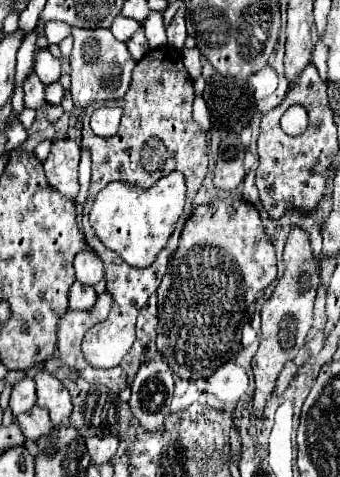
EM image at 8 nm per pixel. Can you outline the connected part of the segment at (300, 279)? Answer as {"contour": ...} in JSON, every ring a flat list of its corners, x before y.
{"contour":[[294,229,288,235,284,247,284,273,278,279,278,285,262,309,262,339,260,347,252,359,252,371,256,377,256,391,252,411,256,417,262,417,266,401,274,391,274,383,278,373,288,361,294,361,298,351,304,345,304,337,312,325,312,305,316,299,316,289,320,285,318,265,314,261,308,235,302,229]]}

